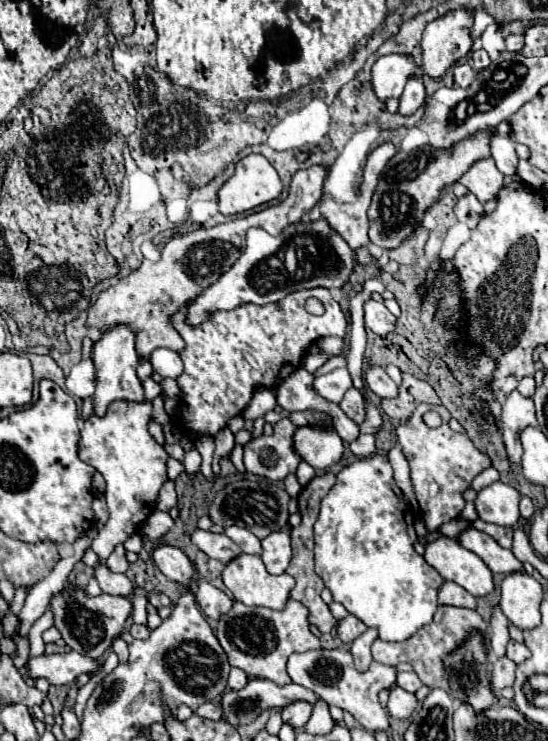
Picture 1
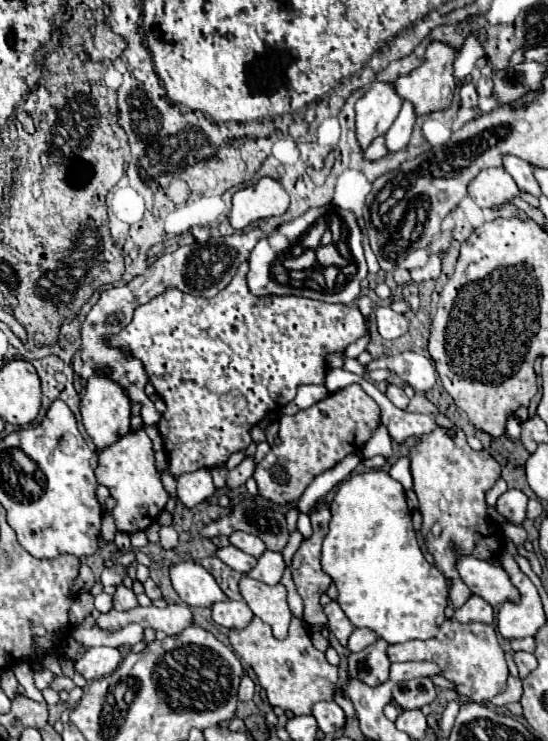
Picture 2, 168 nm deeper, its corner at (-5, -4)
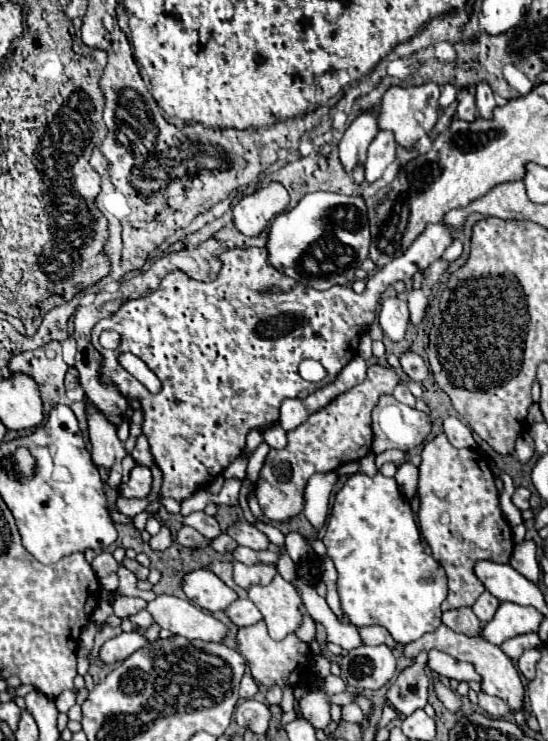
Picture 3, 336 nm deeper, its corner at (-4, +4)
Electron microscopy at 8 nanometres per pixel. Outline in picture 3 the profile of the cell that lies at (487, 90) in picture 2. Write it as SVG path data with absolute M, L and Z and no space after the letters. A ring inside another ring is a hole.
M480 81L476 85L476 105L480 109L480 115L484 119L490 119L490 113L496 107L496 101L494 101L494 95L492 95L492 87L486 81Z

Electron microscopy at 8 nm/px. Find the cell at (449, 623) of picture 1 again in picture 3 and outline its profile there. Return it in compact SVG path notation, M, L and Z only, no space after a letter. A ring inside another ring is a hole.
M440 625L436 631L426 633L426 635L422 635L420 639L416 639L416 641L404 645L404 647L402 647L402 653L412 659L412 657L416 657L420 651L430 651L430 649L438 649L438 651L444 651L444 653L452 655L452 657L458 659L458 661L472 663L474 669L476 669L476 673L480 675L480 687L482 687L482 691L486 691L488 695L496 695L496 697L508 701L508 705L512 707L512 711L516 711L516 709L522 705L524 685L522 685L522 681L520 681L520 675L518 675L516 667L512 665L512 661L508 659L508 655L506 655L498 645L494 645L494 643L490 643L490 641L486 641L486 639L482 637L482 631L478 631L476 635L468 637L468 635L464 635L464 633L452 631L452 629L446 627L446 625Z

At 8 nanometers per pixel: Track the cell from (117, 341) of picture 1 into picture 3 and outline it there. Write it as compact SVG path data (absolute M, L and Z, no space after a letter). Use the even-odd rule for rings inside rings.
M86 401L86 423L88 423L90 443L92 443L94 463L98 467L110 469L116 461L122 461L126 449L116 435L116 425L110 423L110 419L90 401Z

